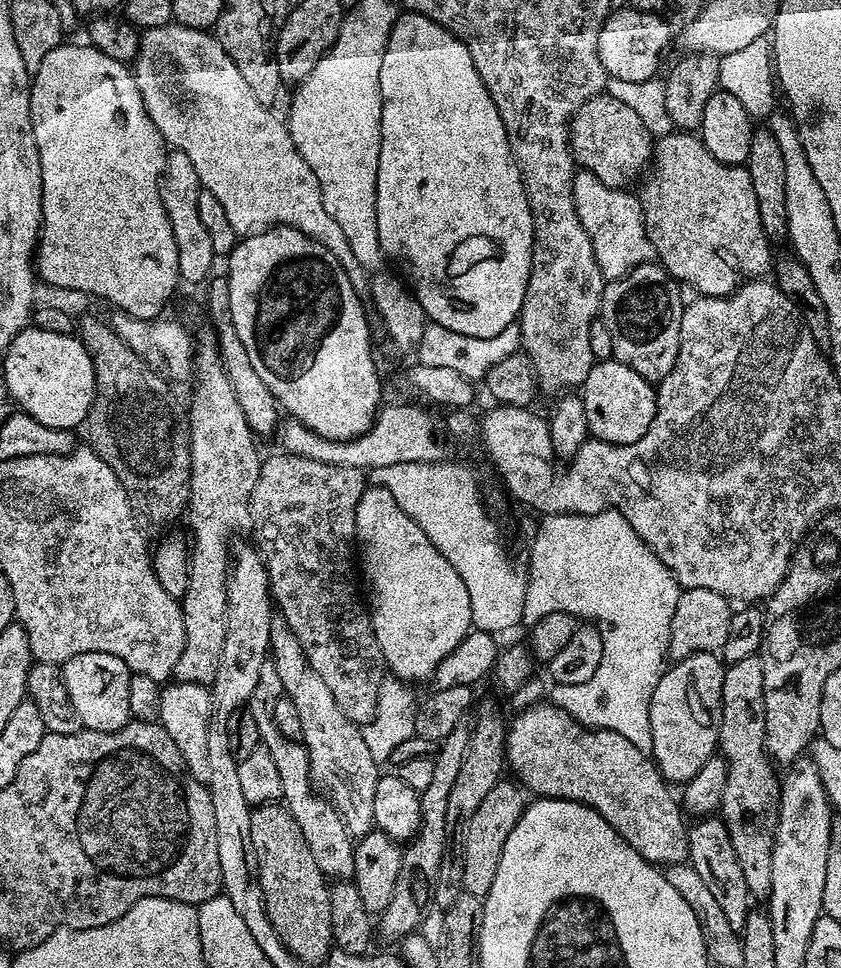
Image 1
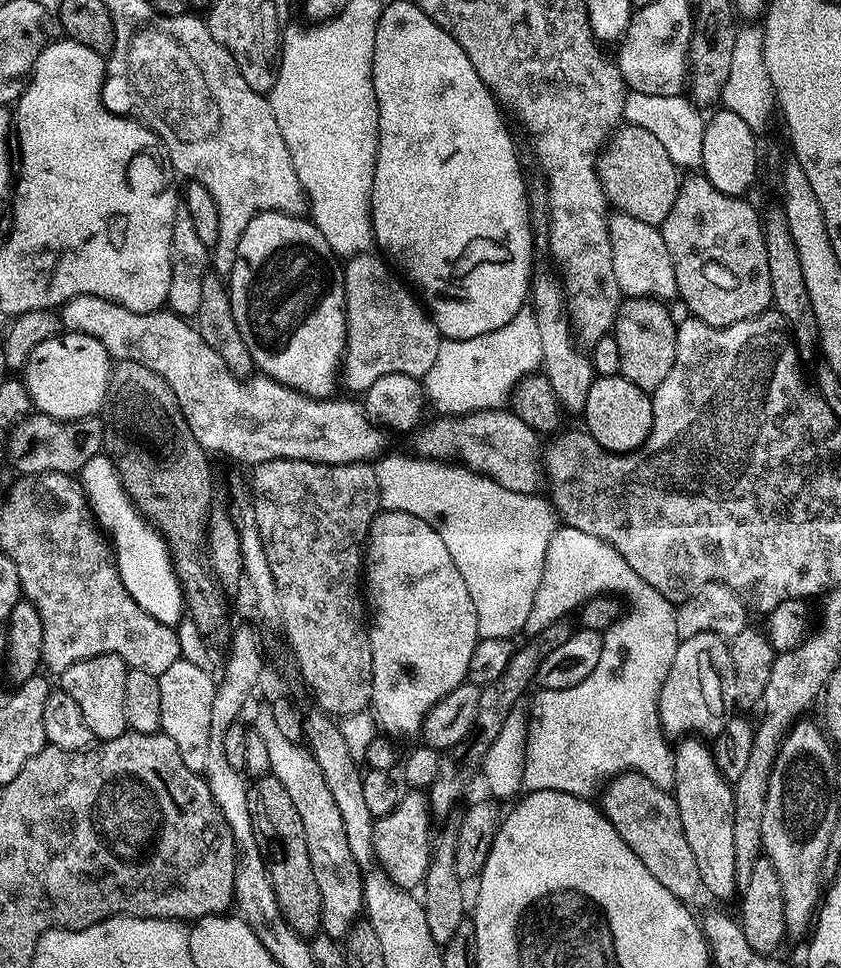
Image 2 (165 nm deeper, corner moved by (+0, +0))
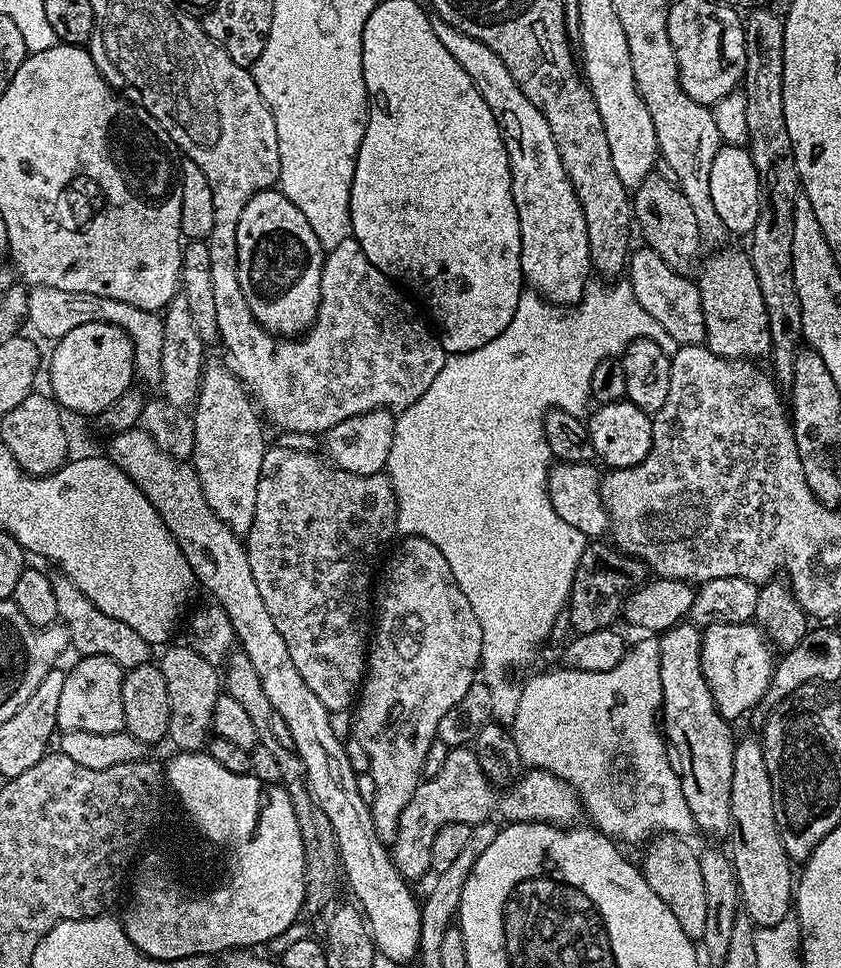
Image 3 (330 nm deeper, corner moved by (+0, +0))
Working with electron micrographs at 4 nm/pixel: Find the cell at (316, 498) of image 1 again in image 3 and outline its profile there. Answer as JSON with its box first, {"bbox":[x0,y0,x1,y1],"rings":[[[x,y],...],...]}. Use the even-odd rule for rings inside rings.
{"bbox":[246,447,397,713],"rings":[[[269,447],[265,451],[262,458],[262,474],[258,482],[258,506],[254,506],[254,526],[246,547],[250,570],[254,570],[254,582],[258,582],[262,602],[266,602],[266,610],[270,610],[270,618],[274,618],[274,626],[278,626],[278,634],[282,634],[286,642],[286,650],[290,650],[290,659],[294,661],[298,674],[302,674],[302,682],[310,686],[310,691],[317,696],[318,702],[322,702],[322,706],[328,708],[329,713],[334,713],[351,709],[364,683],[366,657],[370,647],[370,605],[374,600],[372,563],[379,558],[380,551],[388,543],[389,545],[393,543],[392,536],[397,535],[396,495],[390,478],[384,472],[375,472],[369,476],[354,474],[335,467],[329,464],[327,459],[317,456],[312,452],[295,452],[292,448]]]}

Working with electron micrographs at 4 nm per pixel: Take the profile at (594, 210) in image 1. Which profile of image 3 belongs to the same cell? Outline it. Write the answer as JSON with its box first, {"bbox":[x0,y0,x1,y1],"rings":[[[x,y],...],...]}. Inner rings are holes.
{"bbox":[626,246,706,345],"rings":[[[640,246],[640,249],[631,253],[630,259],[626,265],[626,283],[634,290],[634,298],[670,338],[676,340],[677,345],[682,344],[704,344],[706,337],[704,335],[704,315],[702,314],[702,298],[700,289],[689,277],[678,274],[663,258],[652,248]]]}

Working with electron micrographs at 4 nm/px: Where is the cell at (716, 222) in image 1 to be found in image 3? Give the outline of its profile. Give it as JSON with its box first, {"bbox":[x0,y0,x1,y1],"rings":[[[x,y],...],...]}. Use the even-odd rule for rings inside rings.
{"bbox":[698,251,772,360],"rings":[[[747,251],[740,252],[733,260],[728,256],[712,256],[702,264],[699,276],[698,287],[708,349],[727,360],[767,357],[772,351],[772,343],[766,302],[762,300],[762,286],[758,286],[751,255]]]}

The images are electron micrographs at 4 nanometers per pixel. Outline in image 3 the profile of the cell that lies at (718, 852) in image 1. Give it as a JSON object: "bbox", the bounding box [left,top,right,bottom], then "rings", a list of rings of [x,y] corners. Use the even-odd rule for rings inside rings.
{"bbox":[659,622,736,836],"rings":[[[681,622],[659,637],[660,642],[660,677],[662,678],[662,732],[678,761],[682,794],[686,794],[686,806],[690,806],[690,814],[694,818],[696,828],[708,836],[729,835],[732,827],[730,814],[730,782],[734,778],[734,750],[736,740],[730,729],[729,721],[722,718],[716,709],[710,686],[702,674],[700,641],[702,632],[691,622]]]}

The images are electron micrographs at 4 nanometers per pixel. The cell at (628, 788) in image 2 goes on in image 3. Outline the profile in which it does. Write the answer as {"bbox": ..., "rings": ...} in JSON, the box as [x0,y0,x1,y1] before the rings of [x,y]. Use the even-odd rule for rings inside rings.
{"bbox":[642,834,706,942],"rings":[[[660,834],[649,839],[648,853],[644,856],[642,871],[650,890],[670,906],[670,914],[678,918],[678,926],[694,942],[703,938],[706,923],[706,885],[702,882],[702,871],[699,865],[700,857],[688,845],[687,839],[671,834]]]}

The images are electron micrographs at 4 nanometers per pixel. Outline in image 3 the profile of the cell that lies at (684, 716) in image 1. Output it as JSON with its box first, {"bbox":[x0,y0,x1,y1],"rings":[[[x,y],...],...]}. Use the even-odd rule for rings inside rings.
{"bbox":[700,622,774,722],"rings":[[[752,622],[710,626],[703,629],[700,641],[702,674],[710,686],[716,709],[724,720],[735,722],[743,712],[750,711],[759,700],[763,701],[768,695],[774,669],[770,641],[764,631]]]}

